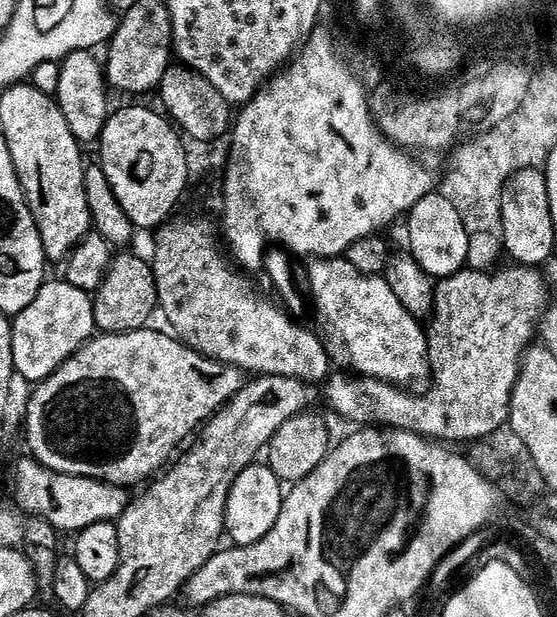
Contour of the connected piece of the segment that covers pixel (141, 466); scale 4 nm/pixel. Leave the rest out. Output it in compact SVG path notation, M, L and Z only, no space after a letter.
M138 326L131 332L94 335L34 387L37 389L29 400L29 429L25 432L25 444L32 459L59 474L101 480L114 486L148 481L174 455L173 447L193 427L196 429L214 409L247 383L246 373L241 369L230 368L194 352L173 339L168 331L152 332L145 327Z

